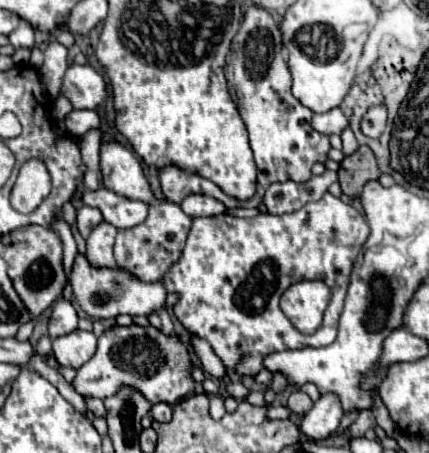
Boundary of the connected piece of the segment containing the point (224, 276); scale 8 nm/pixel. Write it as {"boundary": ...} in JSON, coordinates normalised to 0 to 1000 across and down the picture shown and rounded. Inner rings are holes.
{"boundary":[[[767,424],[748,442],[660,477],[604,472],[594,481],[548,481],[510,472],[455,481],[427,565],[389,596],[380,627],[394,649],[417,649],[403,675],[417,711],[445,737],[483,751],[534,821],[594,830],[613,812],[613,790],[632,777],[748,768],[781,751],[814,600],[855,521],[860,499],[851,481],[818,450]],[[697,618],[753,618],[772,631],[776,658],[748,724],[730,737],[688,728],[664,693],[655,693],[655,651]]]}

